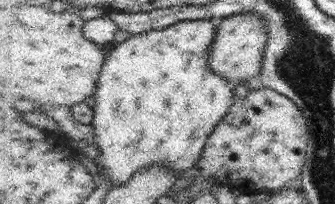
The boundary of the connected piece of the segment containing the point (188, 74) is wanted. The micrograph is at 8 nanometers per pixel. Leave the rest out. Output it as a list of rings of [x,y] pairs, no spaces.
[[[212,19],[183,21],[164,29],[145,31],[141,34],[131,36],[128,41],[119,44],[112,50],[112,53],[107,59],[107,64],[104,66],[102,77],[98,84],[97,94],[95,94],[97,105],[95,106],[96,117],[93,127],[95,128],[96,139],[98,140],[97,144],[102,150],[102,158],[100,157],[95,162],[99,166],[99,174],[102,172],[108,175],[113,182],[113,187],[131,181],[140,170],[153,165],[172,166],[172,169],[175,169],[181,176],[183,171],[193,169],[204,157],[207,143],[212,137],[212,134],[218,128],[219,124],[221,124],[221,121],[230,113],[230,110],[237,101],[235,94],[237,86],[225,75],[220,75],[217,71],[214,71],[210,65],[212,48],[214,48],[216,38],[218,38],[218,29],[219,21]]]

